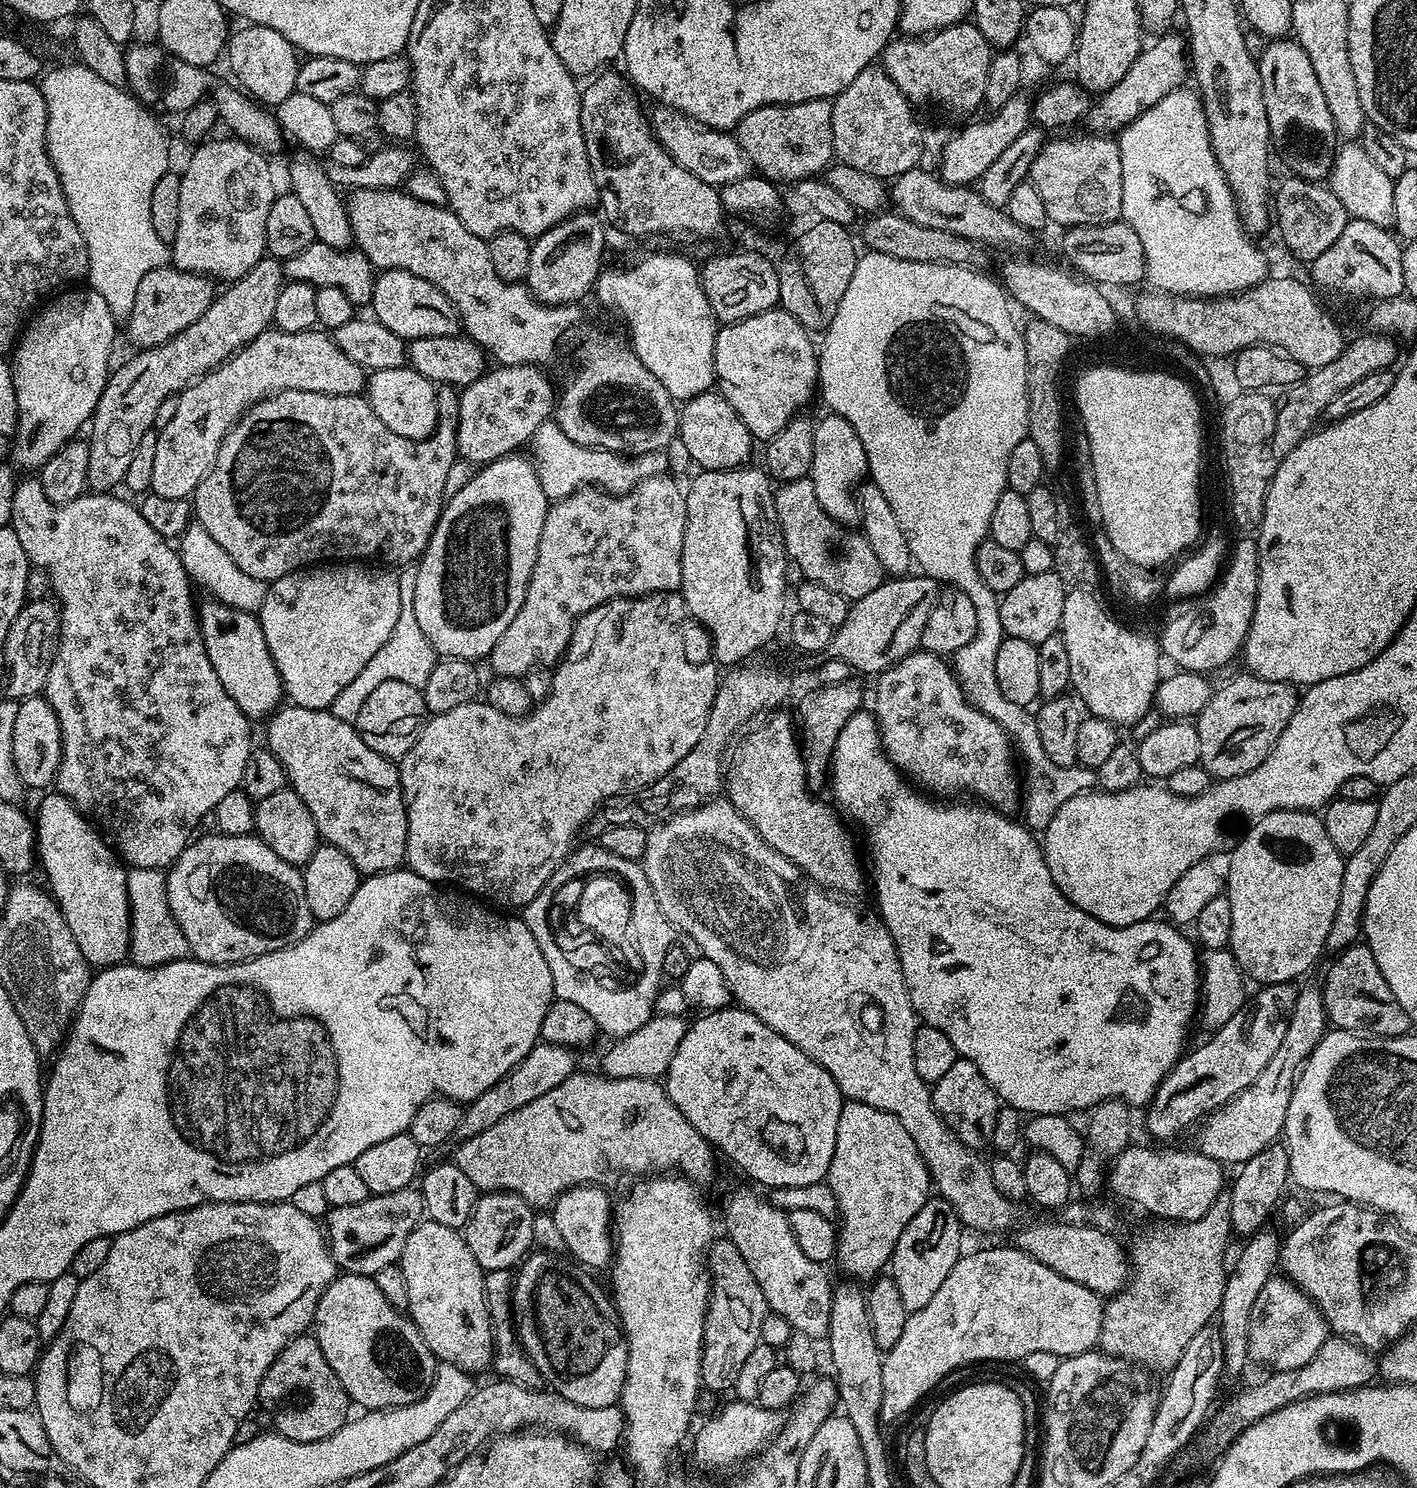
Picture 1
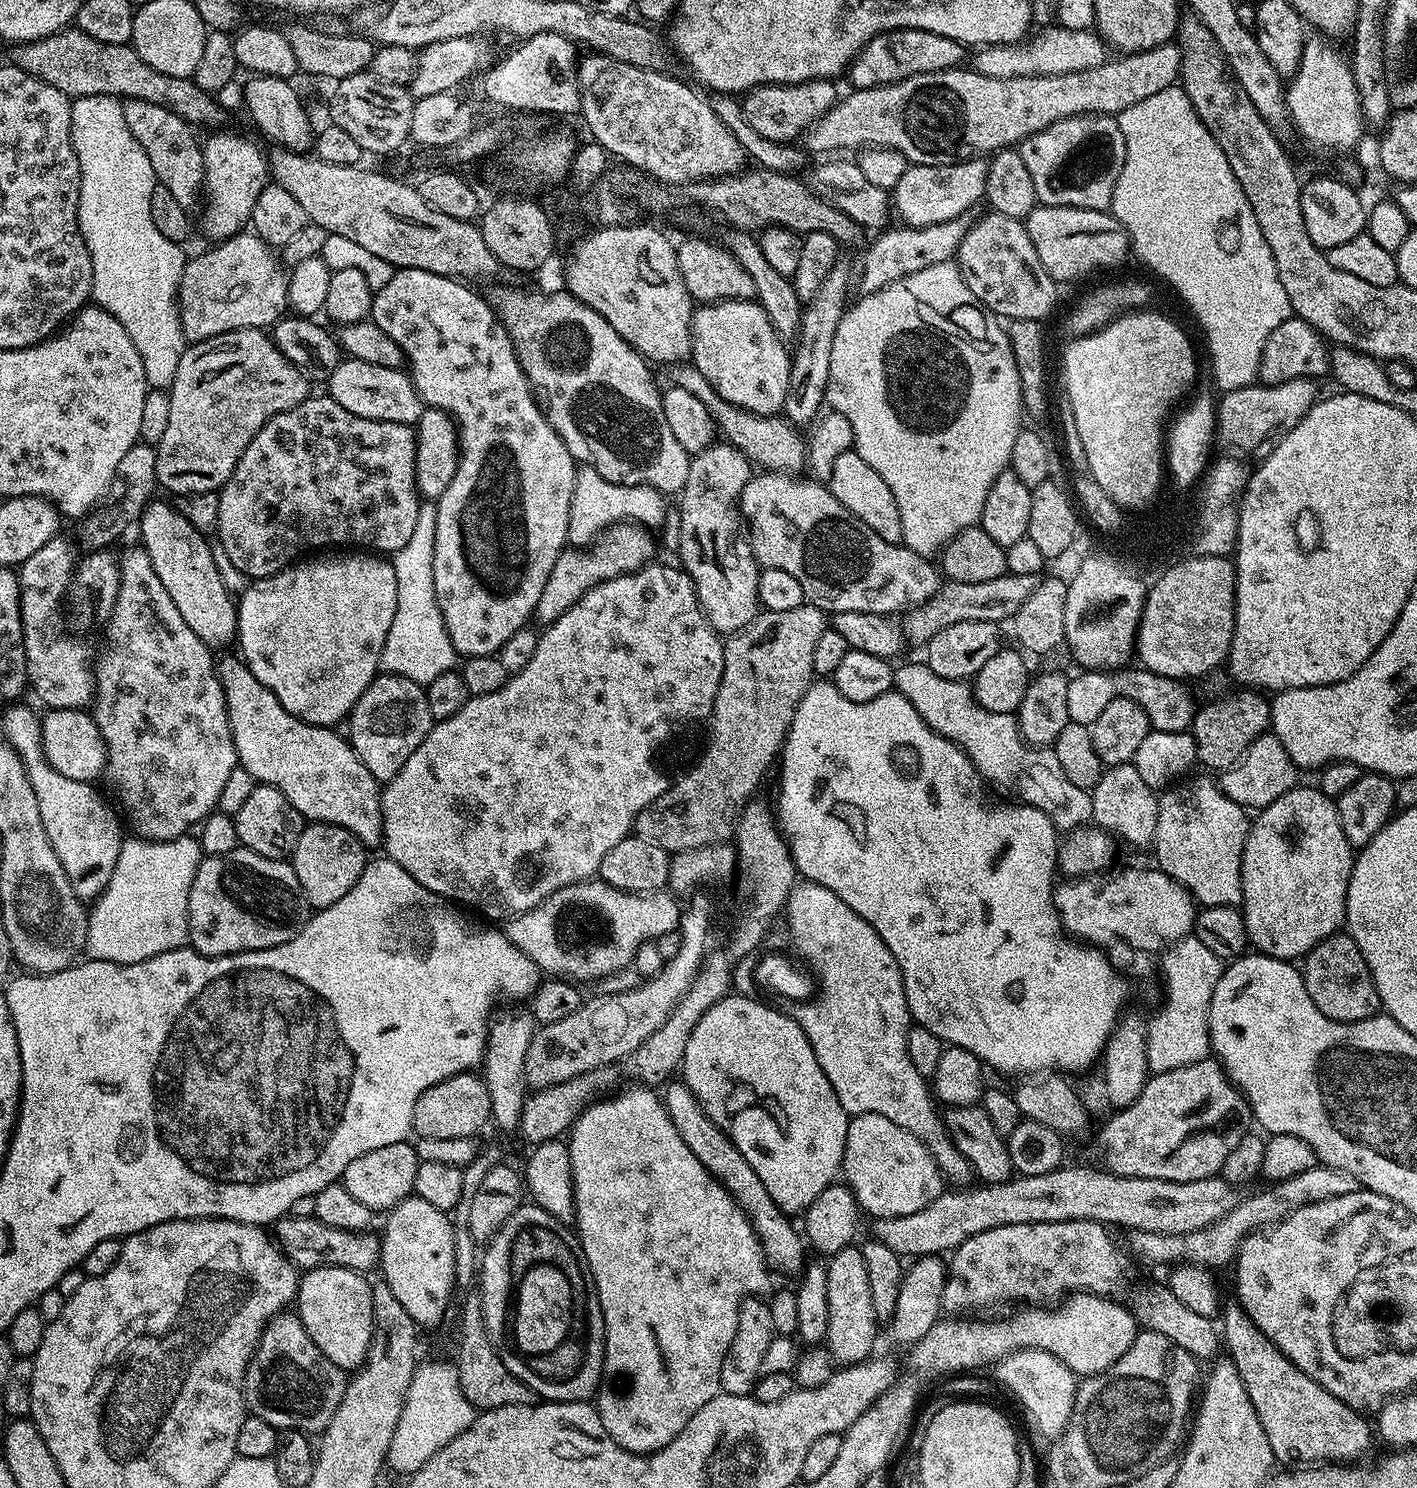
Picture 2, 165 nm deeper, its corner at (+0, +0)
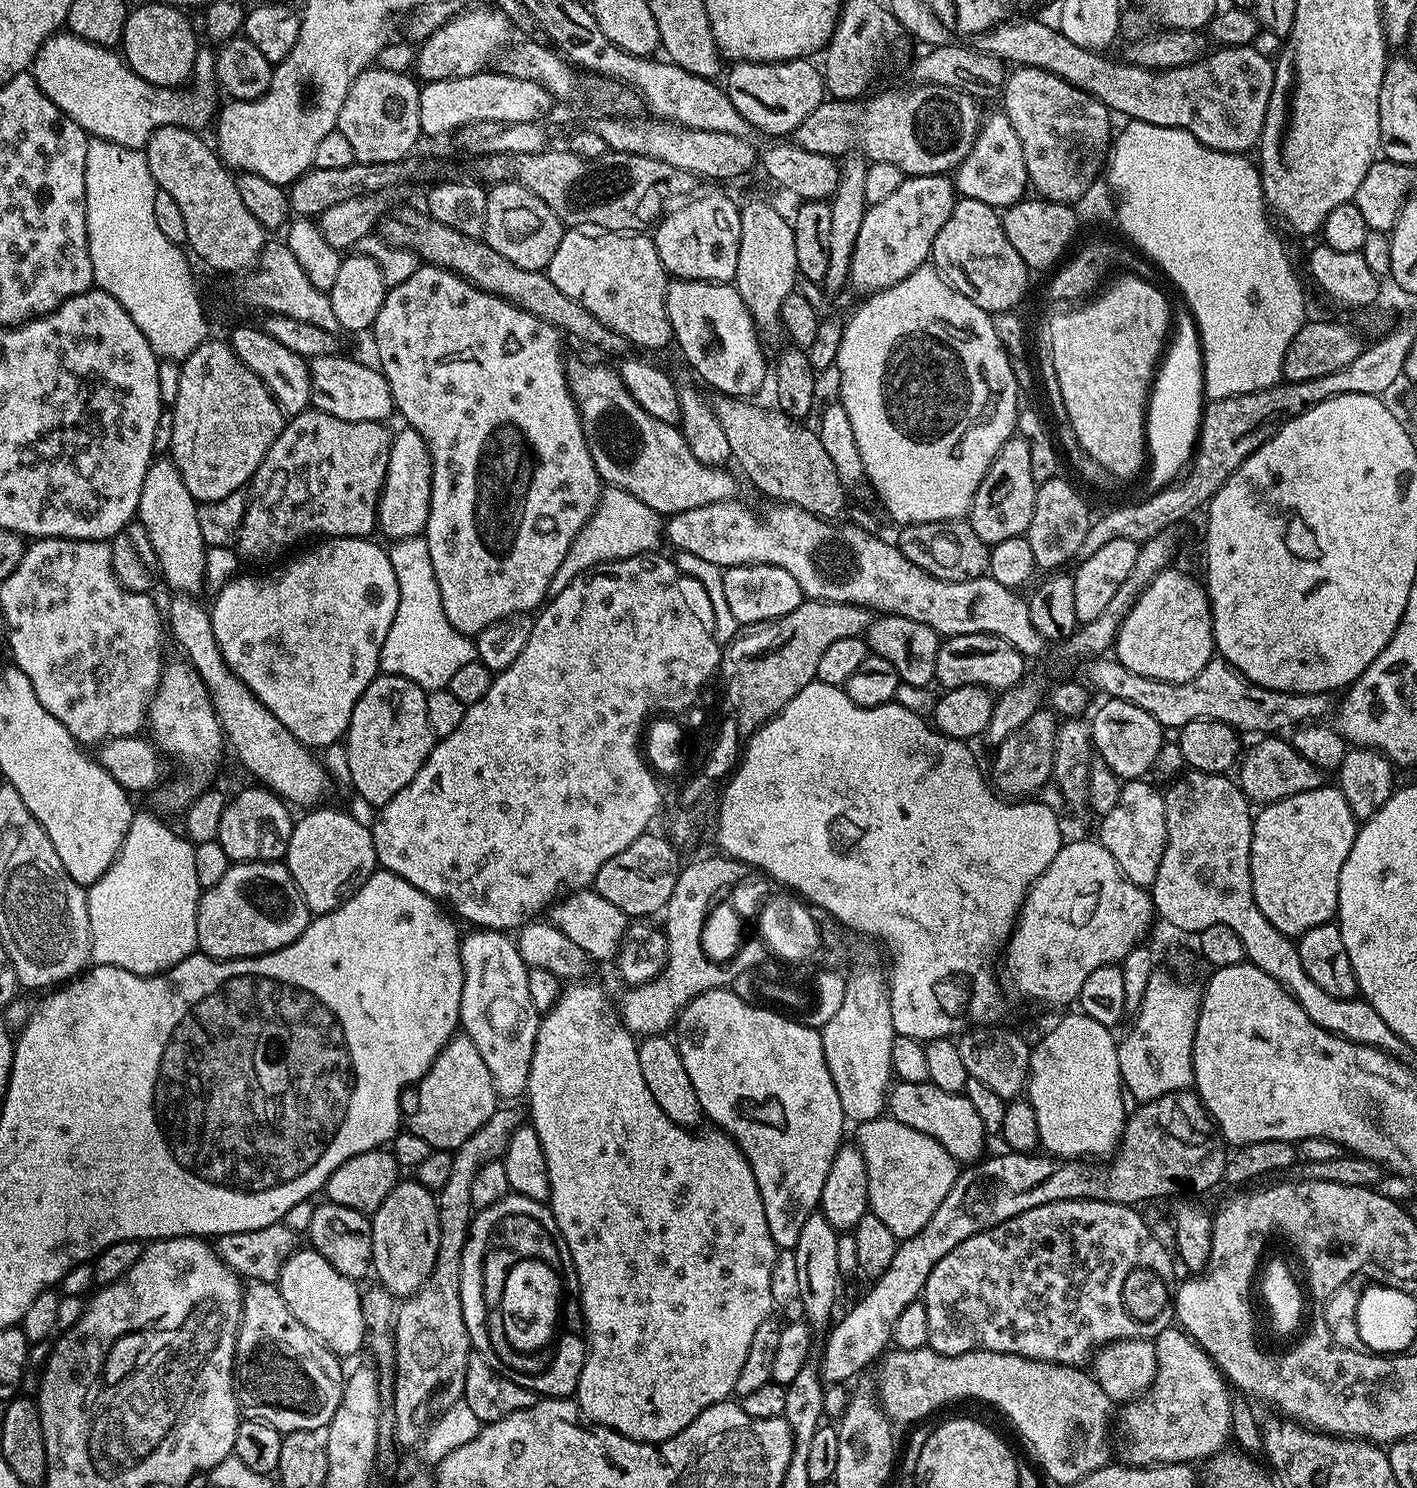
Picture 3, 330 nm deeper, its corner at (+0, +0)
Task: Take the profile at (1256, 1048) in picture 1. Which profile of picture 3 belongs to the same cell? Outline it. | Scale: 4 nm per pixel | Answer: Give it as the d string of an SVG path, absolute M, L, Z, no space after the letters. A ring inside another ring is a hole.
M1185 1090L1183 1092L1171 1092L1157 1100L1146 1100L1139 1105L1136 1113L1134 1111L1127 1117L1124 1132L1121 1135L1119 1147L1116 1148L1111 1157L1109 1166L1105 1172L1095 1172L1087 1168L1087 1163L1079 1159L1059 1159L1053 1155L1029 1154L1027 1152L1014 1152L1004 1150L1001 1156L989 1155L981 1158L967 1166L961 1167L956 1174L954 1186L950 1186L950 1194L942 1198L938 1210L930 1214L930 1222L918 1230L908 1240L897 1243L896 1253L890 1261L890 1266L881 1276L875 1277L872 1289L845 1314L844 1320L837 1319L827 1329L828 1338L824 1342L824 1354L818 1358L820 1375L829 1385L840 1384L843 1380L855 1381L863 1368L868 1368L877 1363L885 1355L886 1349L892 1344L892 1331L894 1322L898 1322L898 1314L910 1306L910 1302L921 1299L926 1278L930 1278L930 1270L954 1246L966 1242L979 1232L990 1230L1018 1214L1022 1214L1031 1208L1046 1206L1050 1202L1062 1202L1063 1200L1113 1200L1116 1204L1139 1205L1139 1200L1145 1202L1159 1201L1159 1196L1168 1196L1176 1192L1180 1184L1193 1188L1196 1192L1204 1192L1212 1188L1216 1183L1224 1180L1224 1162L1226 1159L1226 1145L1223 1140L1213 1138L1214 1125L1208 1111L1204 1109L1204 1103L1195 1091Z

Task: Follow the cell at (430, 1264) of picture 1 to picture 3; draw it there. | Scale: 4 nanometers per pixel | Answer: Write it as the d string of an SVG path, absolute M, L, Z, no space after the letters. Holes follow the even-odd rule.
M408 1178L398 1182L394 1190L378 1206L378 1210L371 1213L372 1221L372 1262L371 1271L376 1272L379 1287L385 1288L393 1298L407 1298L415 1294L426 1282L426 1278L434 1270L434 1262L438 1258L438 1234L440 1223L438 1222L438 1210L436 1209L437 1197L428 1189L417 1184L415 1179Z

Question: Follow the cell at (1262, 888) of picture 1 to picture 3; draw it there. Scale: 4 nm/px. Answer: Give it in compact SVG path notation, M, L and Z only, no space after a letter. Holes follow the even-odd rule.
M1336 786L1306 790L1302 794L1282 798L1273 804L1263 805L1255 813L1250 846L1250 878L1254 902L1258 902L1258 910L1262 910L1270 926L1274 926L1282 934L1299 938L1306 930L1327 924L1336 916L1338 878L1350 854L1350 846L1354 846L1357 831L1356 816Z

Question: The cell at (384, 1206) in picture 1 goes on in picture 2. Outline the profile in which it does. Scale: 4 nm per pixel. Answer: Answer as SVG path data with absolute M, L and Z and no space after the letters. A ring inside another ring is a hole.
M281 1216L274 1225L274 1239L284 1257L298 1270L310 1268L349 1268L352 1272L368 1274L380 1262L380 1236L375 1231L347 1232L326 1226L315 1216Z

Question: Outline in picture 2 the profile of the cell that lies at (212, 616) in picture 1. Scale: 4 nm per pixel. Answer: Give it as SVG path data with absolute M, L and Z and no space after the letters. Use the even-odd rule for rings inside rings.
M159 498L153 499L140 517L139 530L139 543L146 554L150 554L150 566L154 566L154 574L158 574L162 586L166 586L166 594L170 594L174 606L178 606L186 626L190 626L209 649L217 650L233 643L238 622L237 601L222 582L222 574L218 574L209 537L197 530L175 503L167 504Z

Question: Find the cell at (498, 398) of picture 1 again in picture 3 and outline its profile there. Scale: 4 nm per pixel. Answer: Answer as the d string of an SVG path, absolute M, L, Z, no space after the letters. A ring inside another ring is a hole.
M407 426L401 429L401 432L397 431L392 438L384 489L380 491L380 503L376 505L379 531L384 531L392 542L423 533L424 527L428 524L432 489L432 459L422 434Z

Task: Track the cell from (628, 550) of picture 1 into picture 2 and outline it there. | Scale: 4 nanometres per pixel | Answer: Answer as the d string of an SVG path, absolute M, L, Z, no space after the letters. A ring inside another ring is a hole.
M617 523L601 532L586 550L583 547L569 547L561 552L558 562L554 562L554 570L550 570L550 579L542 589L542 598L538 598L535 623L540 623L540 626L554 623L594 586L619 576L629 576L653 563L657 559L656 540L651 534L653 533L643 524Z

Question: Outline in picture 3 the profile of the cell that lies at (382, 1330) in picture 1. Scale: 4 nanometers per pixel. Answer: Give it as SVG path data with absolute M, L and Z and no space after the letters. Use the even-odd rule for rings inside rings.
M304 1246L293 1252L291 1258L282 1266L278 1287L286 1306L290 1306L290 1314L294 1314L294 1318L298 1318L298 1322L302 1322L302 1326L306 1326L306 1330L310 1330L310 1334L320 1339L335 1356L347 1358L354 1355L359 1348L365 1347L362 1302L360 1301L362 1292L357 1281L338 1274L330 1266L330 1262L326 1262L326 1258L322 1258L322 1254L318 1254L315 1248Z

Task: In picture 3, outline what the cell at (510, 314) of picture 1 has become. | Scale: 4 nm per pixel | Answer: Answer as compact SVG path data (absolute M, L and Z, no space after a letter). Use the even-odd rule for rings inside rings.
M569 359L566 371L568 389L576 399L576 409L580 411L580 421L586 446L590 450L590 458L594 458L594 466L605 485L628 491L639 501L644 502L651 511L659 514L694 510L719 500L733 499L737 495L735 478L730 473L724 472L728 470L698 462L698 458L690 454L690 446L684 441L684 435L679 427L658 422L658 418L650 418L650 414L646 414L646 410L642 410L642 406L634 402L615 367L587 368L582 361Z

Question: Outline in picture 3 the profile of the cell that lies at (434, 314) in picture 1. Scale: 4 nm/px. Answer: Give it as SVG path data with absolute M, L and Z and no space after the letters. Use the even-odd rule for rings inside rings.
M421 266L417 272L410 274L410 278L406 278L406 282L388 290L382 310L378 310L378 318L372 323L370 332L376 335L376 356L380 359L378 367L390 386L395 411L404 415L403 423L407 427L422 434L432 459L430 514L422 535L430 546L430 562L434 562L434 578L438 578L442 610L446 610L450 626L454 626L454 630L462 635L474 638L486 630L488 624L502 618L535 613L545 603L551 579L566 558L575 536L587 526L596 512L602 491L602 481L594 466L594 458L590 458L590 450L586 446L576 399L568 389L566 355L560 349L560 329L514 306L509 300L503 300L501 296L474 287L446 268Z

